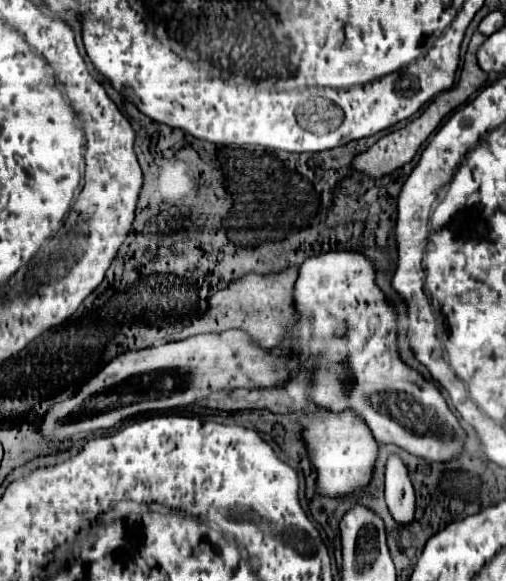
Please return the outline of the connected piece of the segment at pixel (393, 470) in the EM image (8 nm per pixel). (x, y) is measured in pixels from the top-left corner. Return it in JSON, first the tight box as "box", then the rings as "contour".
{"box":[385,456,415,526],"contour":[[[391,456],[385,468],[385,500],[393,520],[401,526],[407,526],[415,516],[415,492],[407,476],[405,464]]]}

